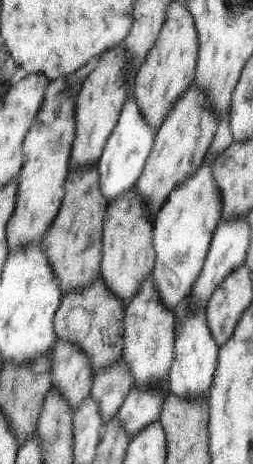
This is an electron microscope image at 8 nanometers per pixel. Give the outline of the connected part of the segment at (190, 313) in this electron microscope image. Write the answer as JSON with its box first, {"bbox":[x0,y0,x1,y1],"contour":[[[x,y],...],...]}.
{"bbox":[169,289,218,399],"contour":[[[193,289],[188,297],[173,310],[176,317],[176,341],[174,343],[174,359],[169,372],[170,392],[182,399],[198,399],[209,395],[210,385],[218,361],[217,342],[214,341],[209,319],[206,317],[207,307],[192,305]]]}

